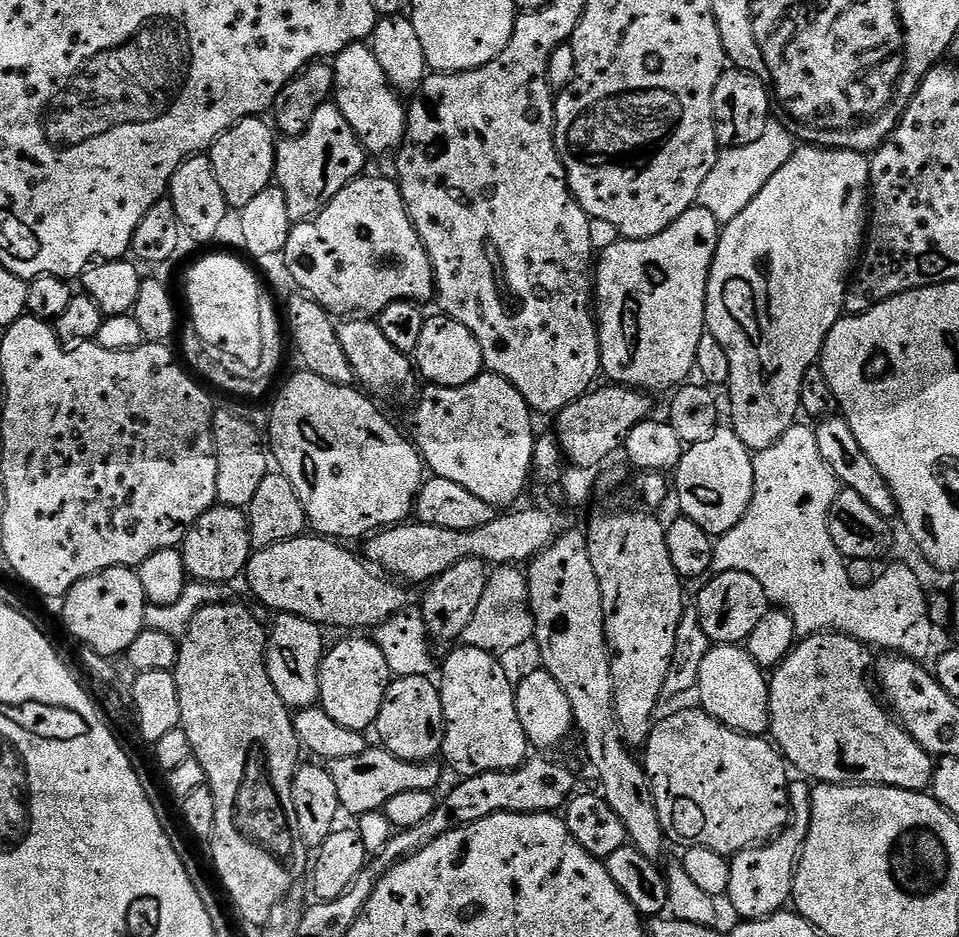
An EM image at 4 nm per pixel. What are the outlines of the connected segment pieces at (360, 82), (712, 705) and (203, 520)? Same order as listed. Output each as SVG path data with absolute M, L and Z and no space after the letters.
M354 42L334 58L334 102L342 110L346 122L350 122L365 152L373 157L383 152L395 153L404 143L408 113L399 99L401 97L386 78L382 66L378 66L378 58L374 58L367 43Z
M718 644L709 647L706 658L702 658L702 670L698 670L698 682L694 686L695 691L700 691L699 707L716 719L720 724L736 732L745 732L747 736L763 737L769 731L768 718L768 685L769 677L765 669L760 668L750 658L747 647L739 644Z
M213 506L206 514L202 514L192 523L188 533L184 536L183 544L178 548L182 562L184 563L185 573L193 581L201 584L227 585L227 580L232 580L235 576L239 577L244 568L248 565L248 560L252 557L252 535L248 529L248 517L239 508L226 508L223 506Z

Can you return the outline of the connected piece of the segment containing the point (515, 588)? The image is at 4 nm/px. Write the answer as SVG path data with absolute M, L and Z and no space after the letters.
M500 566L488 577L488 585L482 594L482 602L478 602L478 610L474 610L474 618L470 626L466 626L462 640L469 648L477 648L483 652L491 652L497 658L504 658L507 652L520 648L536 635L536 619L528 602L528 577L519 567Z

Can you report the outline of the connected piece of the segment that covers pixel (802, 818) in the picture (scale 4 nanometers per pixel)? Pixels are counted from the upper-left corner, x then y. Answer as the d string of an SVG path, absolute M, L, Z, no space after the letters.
M796 778L788 785L790 819L788 825L771 840L750 848L744 848L730 860L730 886L726 900L732 903L741 921L764 920L781 911L791 901L792 883L796 877L796 864L804 848L806 834L810 830L813 785L807 779Z

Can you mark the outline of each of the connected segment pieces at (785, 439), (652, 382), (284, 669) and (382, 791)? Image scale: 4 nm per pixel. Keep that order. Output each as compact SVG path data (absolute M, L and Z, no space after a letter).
M797 422L789 427L782 438L766 450L752 457L754 466L754 494L742 522L713 543L711 575L741 572L758 578L762 590L766 590L769 601L779 611L790 614L801 637L815 636L822 632L839 632L852 636L865 646L888 648L889 653L907 656L910 660L923 661L932 648L934 627L929 610L929 593L913 578L896 580L880 593L879 583L867 588L855 588L850 582L846 558L834 546L828 529L828 511L842 491L840 480L822 459L817 446L816 431L807 423Z
M693 206L686 210L686 214L682 214L682 218L678 218L669 228L662 230L662 234L651 236L645 240L616 238L616 241L601 256L599 253L594 264L594 312L598 317L600 329L600 367L603 375L605 377L608 375L612 379L609 381L613 385L638 388L649 394L657 394L656 392L662 391L663 388L672 390L683 385L691 377L688 375L693 375L698 354L698 342L702 342L702 338L706 334L704 315L706 314L706 298L708 297L708 275L712 269L712 259L718 250L721 231L721 221L716 220L714 214L710 214L710 210Z
M280 614L275 617L268 632L268 673L278 698L288 705L289 709L313 707L320 698L320 664L324 660L326 643L321 625L312 624L301 616Z
M369 746L362 754L354 754L354 758L338 758L327 761L326 767L330 778L334 778L334 790L338 790L338 802L345 813L349 812L352 818L358 818L362 814L370 814L384 809L390 798L398 794L406 794L406 790L426 790L436 792L440 784L439 763L425 762L412 764L409 760L398 758L390 754L383 746Z

